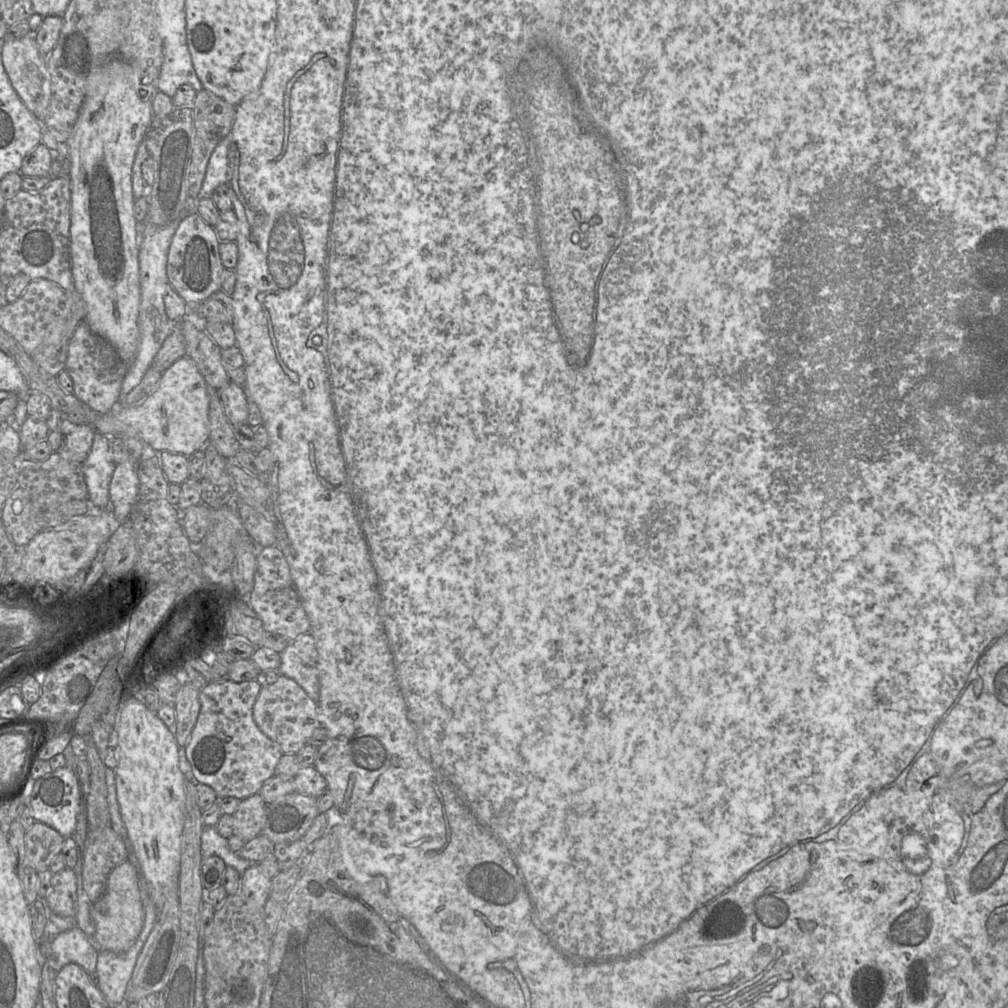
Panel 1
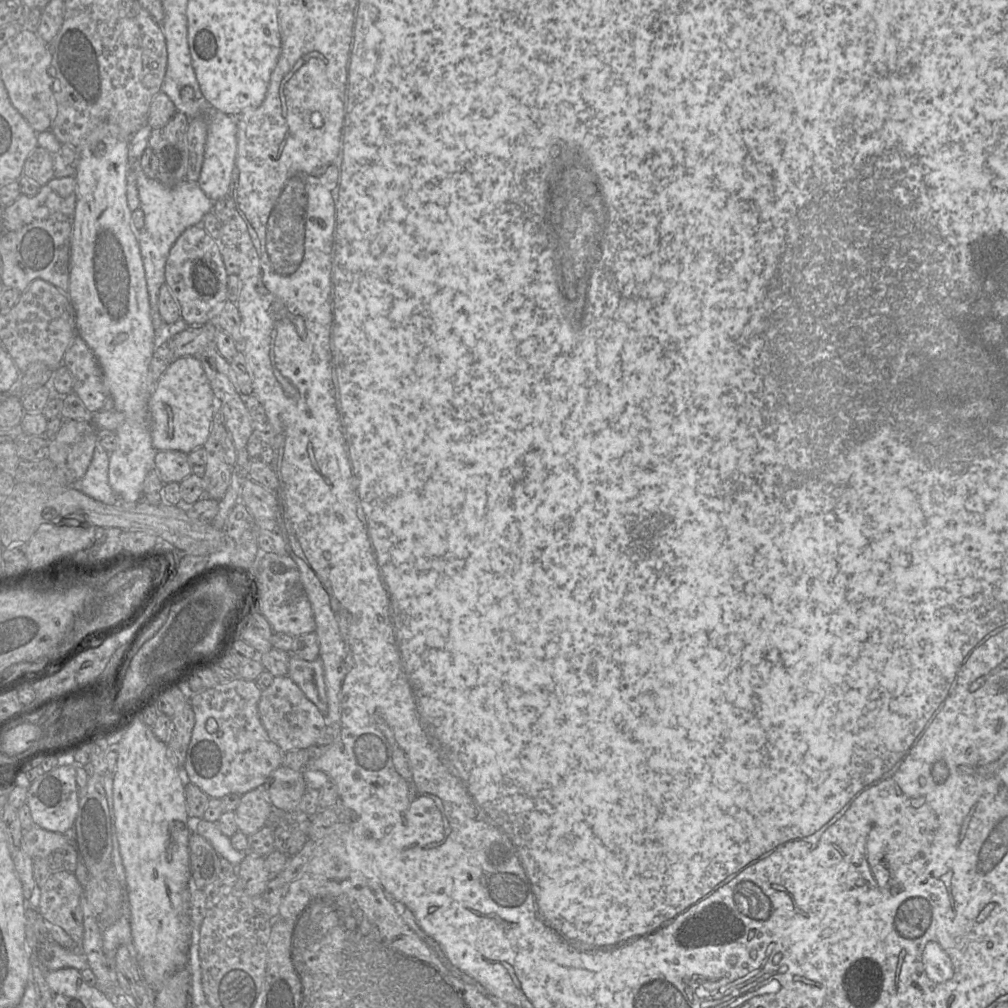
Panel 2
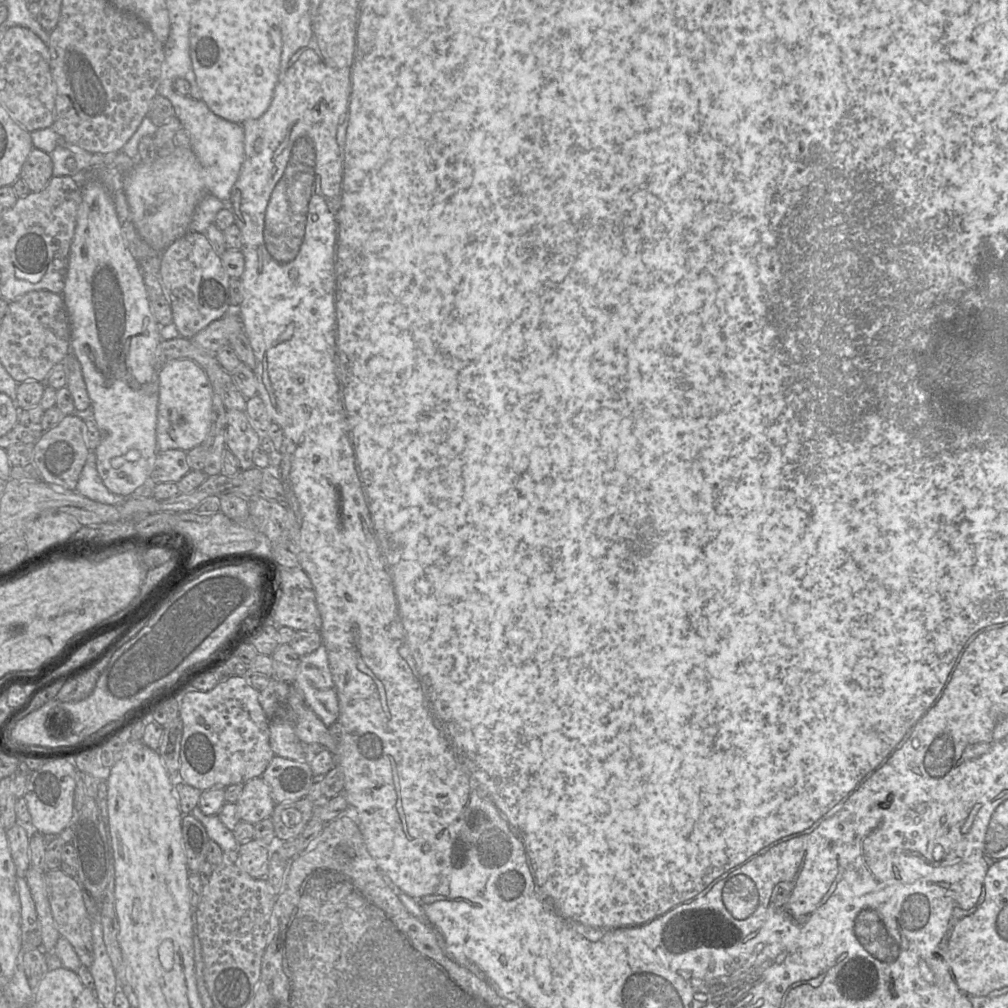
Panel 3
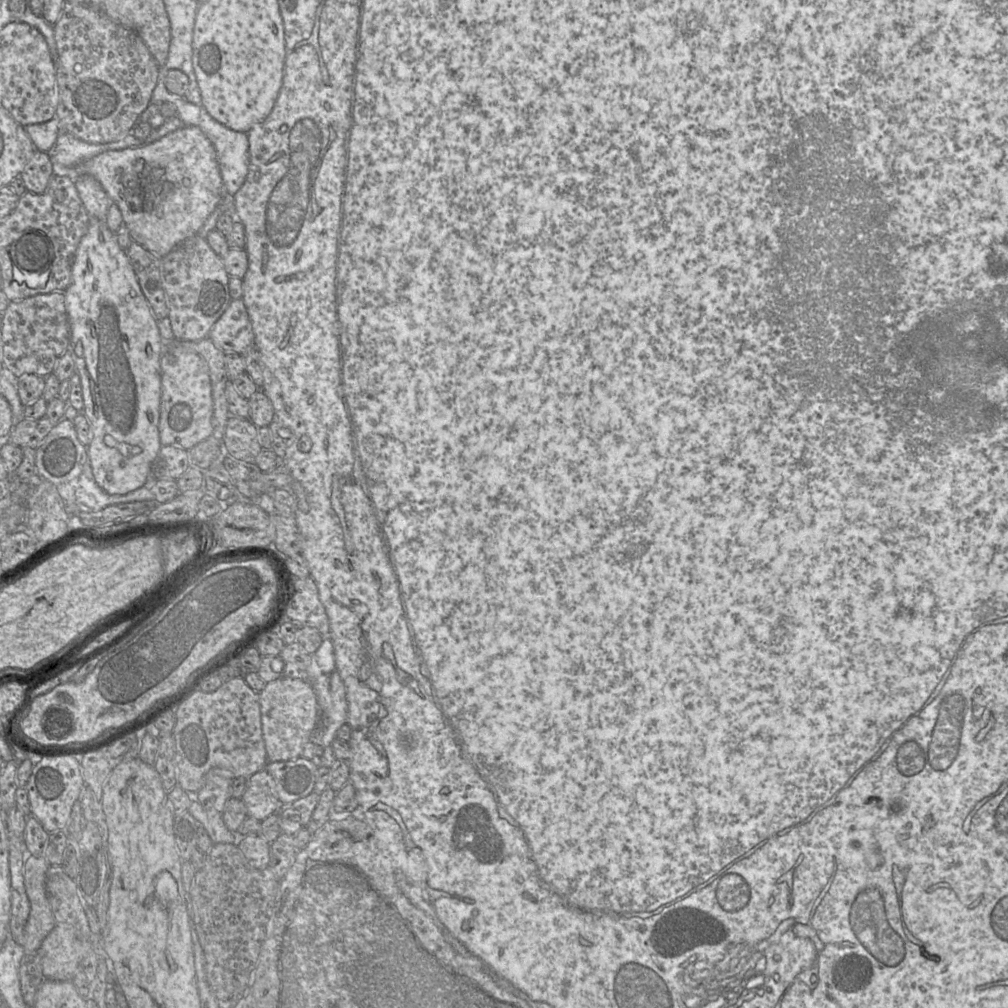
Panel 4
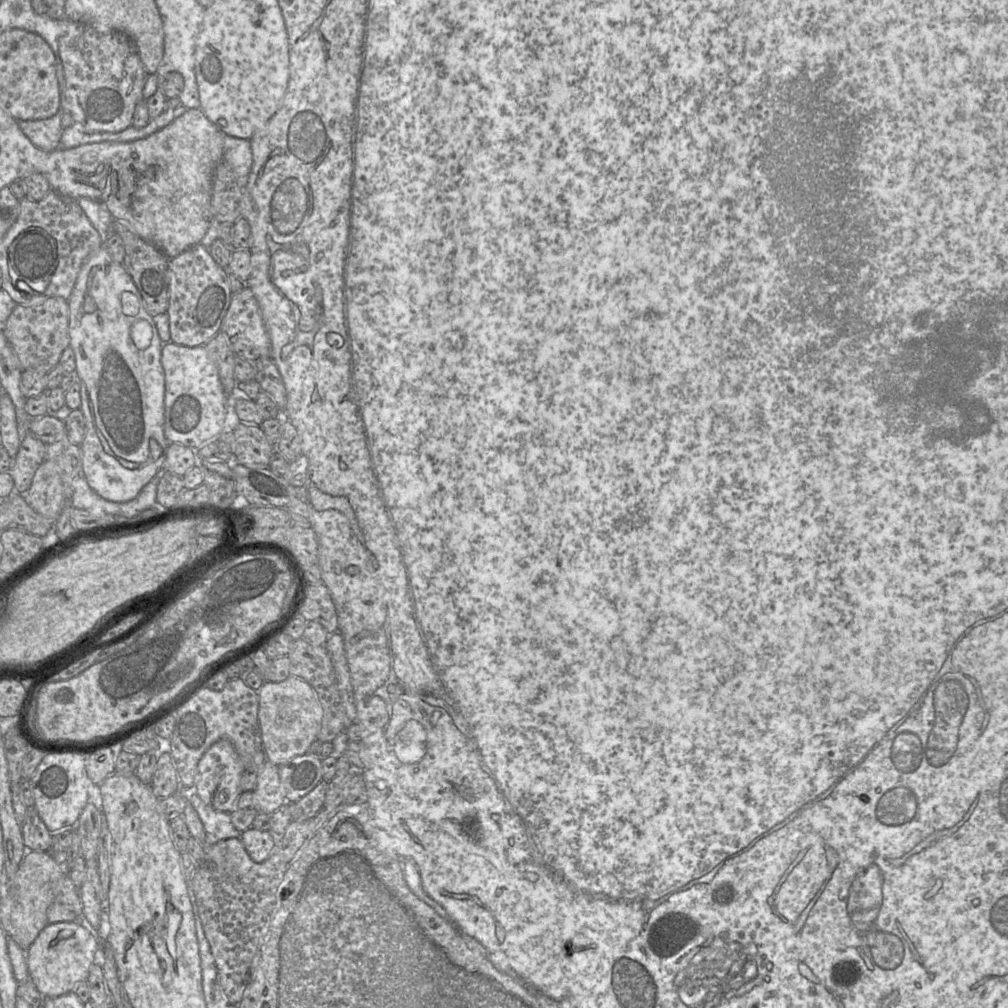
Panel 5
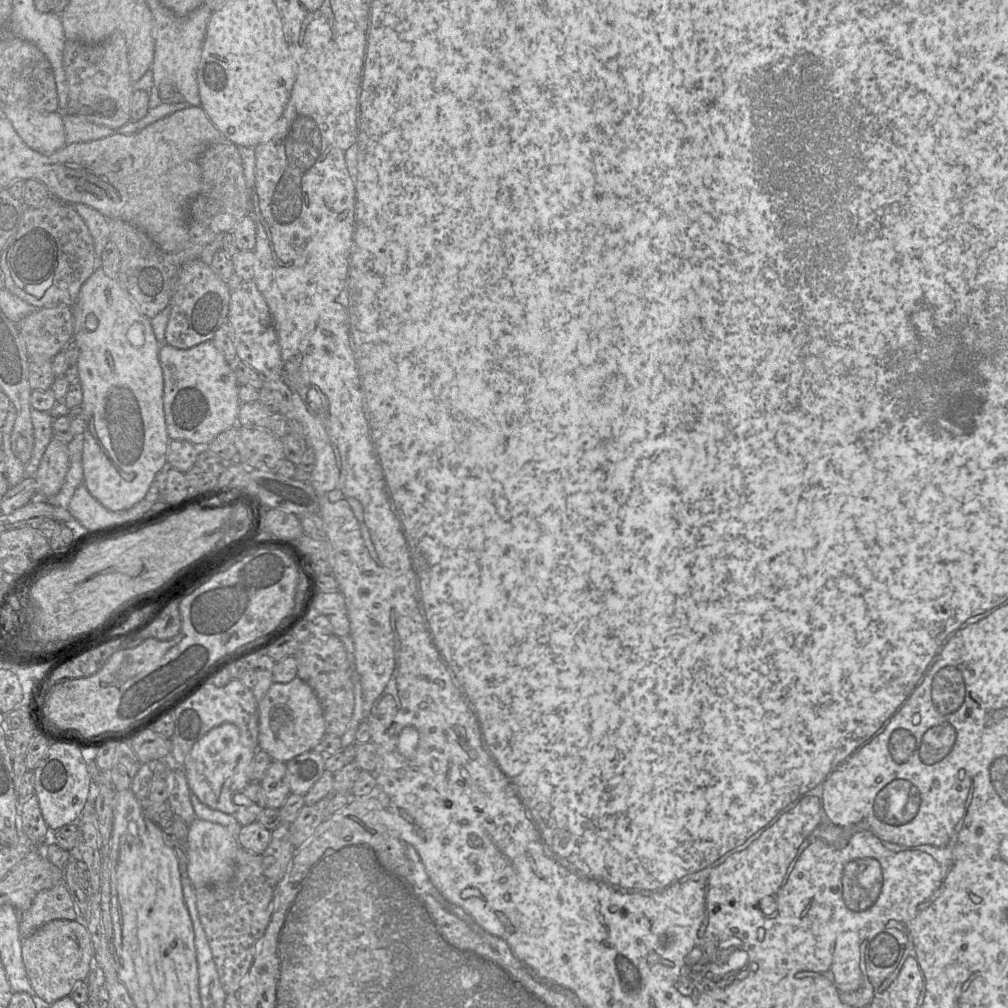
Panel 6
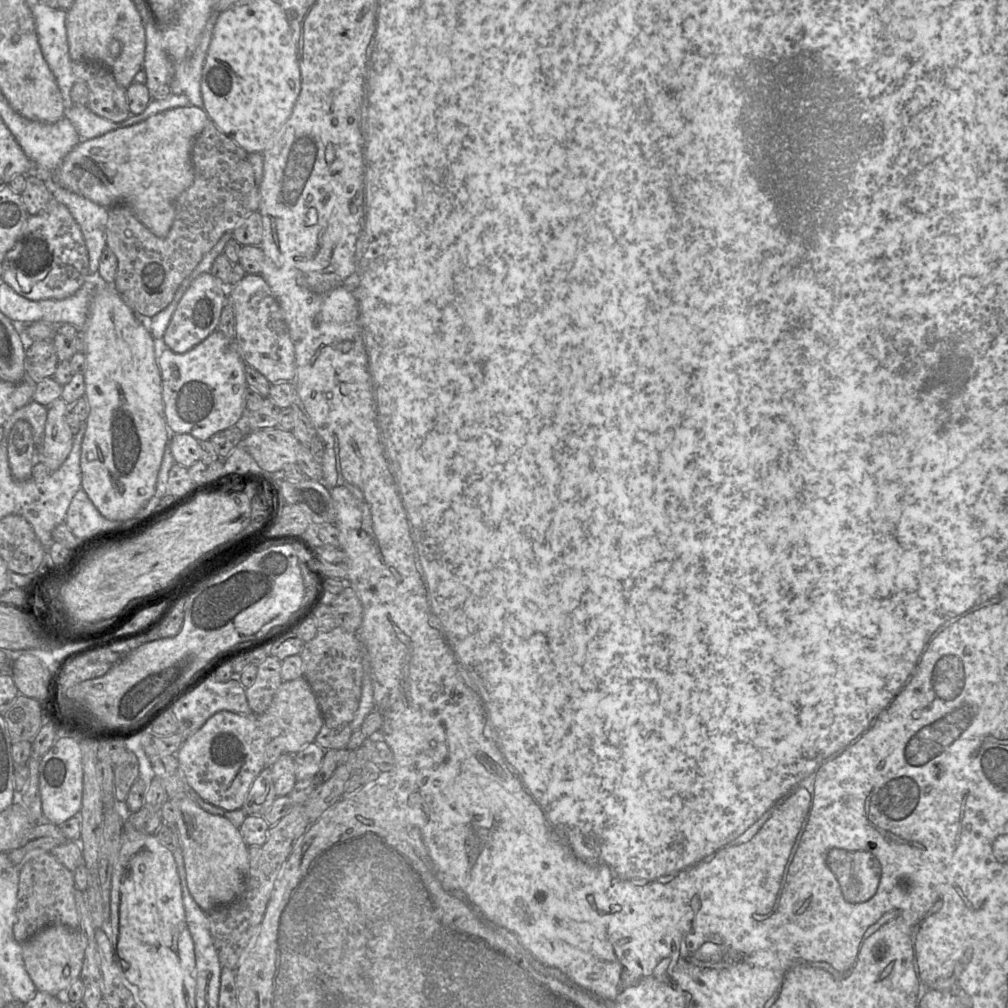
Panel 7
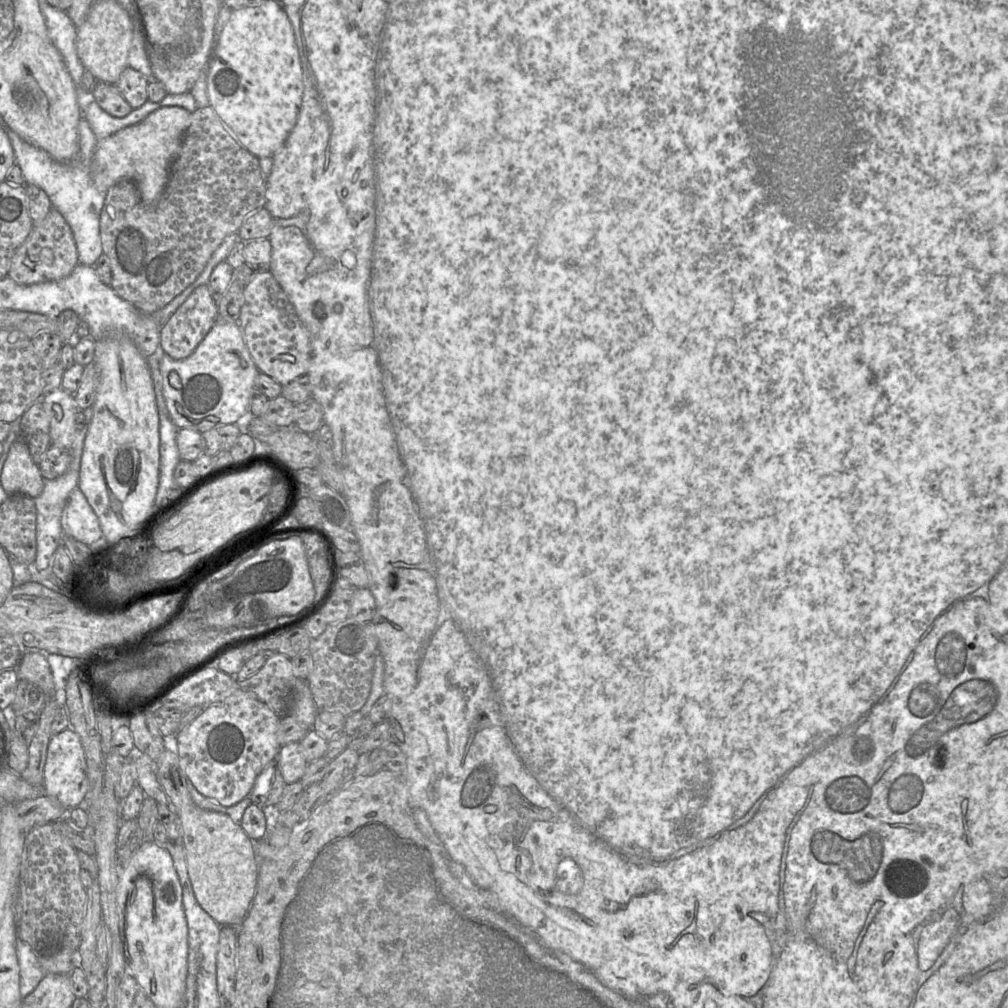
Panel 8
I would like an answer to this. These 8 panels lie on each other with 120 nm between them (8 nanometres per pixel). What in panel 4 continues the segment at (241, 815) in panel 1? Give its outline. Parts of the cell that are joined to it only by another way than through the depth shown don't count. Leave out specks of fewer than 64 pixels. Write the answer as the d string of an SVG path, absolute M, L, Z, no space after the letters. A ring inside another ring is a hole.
M265 769L248 778L247 787L241 799L247 815L260 821L275 814L280 806L273 779Z

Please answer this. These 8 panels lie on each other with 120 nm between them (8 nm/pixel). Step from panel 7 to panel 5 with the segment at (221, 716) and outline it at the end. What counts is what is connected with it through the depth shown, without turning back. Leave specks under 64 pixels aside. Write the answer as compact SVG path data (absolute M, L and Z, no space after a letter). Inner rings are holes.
M220 739L210 746L198 762L195 791L212 809L231 813L236 809L236 800L242 792L240 780L243 771L243 763L232 743L228 739Z

